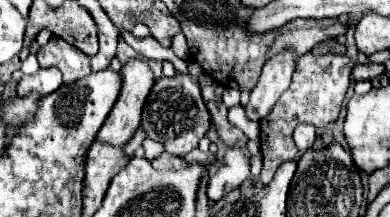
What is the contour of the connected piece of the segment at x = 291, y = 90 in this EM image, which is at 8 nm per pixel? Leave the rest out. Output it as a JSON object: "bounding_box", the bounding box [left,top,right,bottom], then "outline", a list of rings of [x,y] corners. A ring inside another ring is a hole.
{"bounding_box":[261,52,355,184],"outline":[[[307,52],[295,62],[295,72],[291,86],[285,90],[281,100],[273,106],[269,116],[261,120],[261,154],[263,154],[263,170],[261,170],[261,184],[269,184],[277,168],[287,160],[297,160],[299,150],[293,142],[293,130],[299,124],[311,124],[315,128],[323,128],[329,122],[335,122],[349,88],[349,76],[355,62],[347,56],[339,54],[325,54],[315,56]]]}

